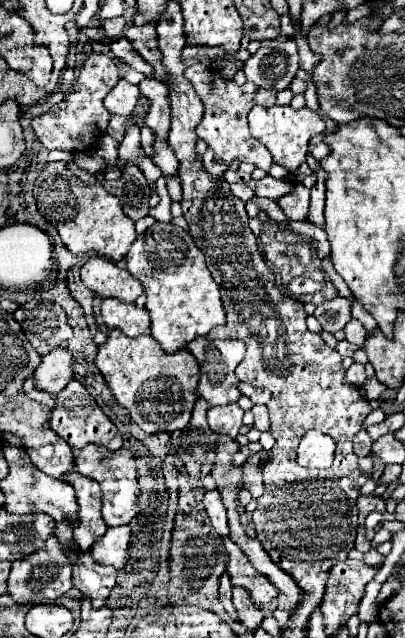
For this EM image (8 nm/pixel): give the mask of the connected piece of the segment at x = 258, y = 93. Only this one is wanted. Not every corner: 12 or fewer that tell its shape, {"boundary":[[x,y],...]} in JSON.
{"boundary":[[199,62],[185,70],[205,116],[197,136],[215,160],[269,172],[269,150],[247,114],[277,92],[221,78]]}

